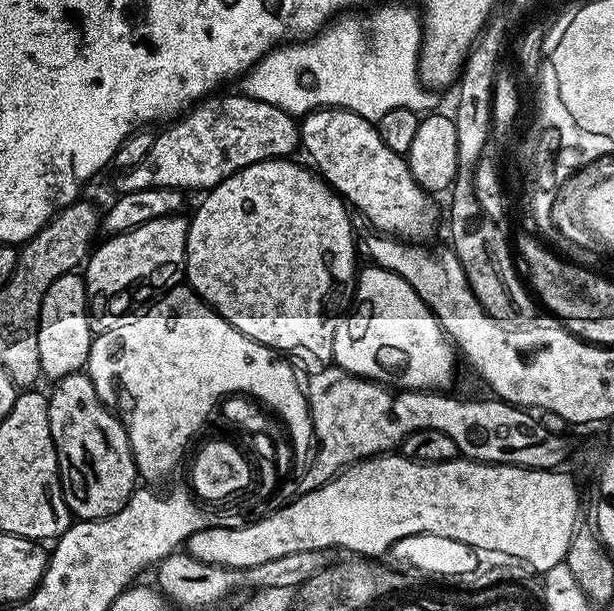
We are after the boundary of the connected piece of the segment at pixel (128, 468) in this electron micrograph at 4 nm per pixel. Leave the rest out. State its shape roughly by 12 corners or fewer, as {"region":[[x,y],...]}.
{"region":[[86,372],[47,410],[65,503],[85,521],[137,488],[127,428]]}

